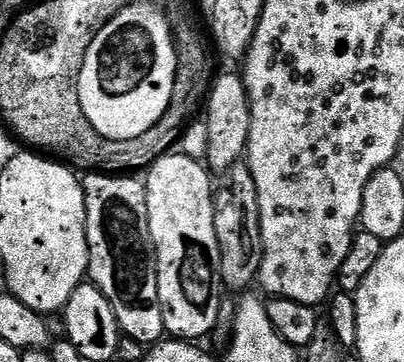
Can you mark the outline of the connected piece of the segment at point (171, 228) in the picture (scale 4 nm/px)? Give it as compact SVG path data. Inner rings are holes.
M168 154L156 160L145 172L147 190L147 213L149 234L155 247L157 262L157 286L159 301L165 318L165 333L168 337L184 342L199 342L219 324L223 312L223 255L215 229L215 198L212 173L191 156Z

